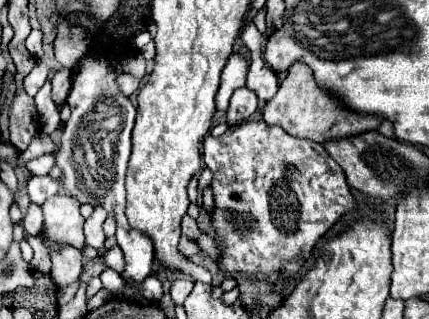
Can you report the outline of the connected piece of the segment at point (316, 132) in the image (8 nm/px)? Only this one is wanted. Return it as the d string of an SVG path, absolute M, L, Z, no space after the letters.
M295 62L295 66L291 66L285 80L279 84L277 94L265 104L263 120L271 126L281 126L291 136L307 138L307 140L313 140L319 144L359 136L359 134L377 130L377 126L381 124L381 118L347 114L347 110L343 110L343 106L339 106L339 102L335 102L333 98L327 98L327 94L323 94L319 90L319 86L311 74L311 68L303 66L301 62Z

